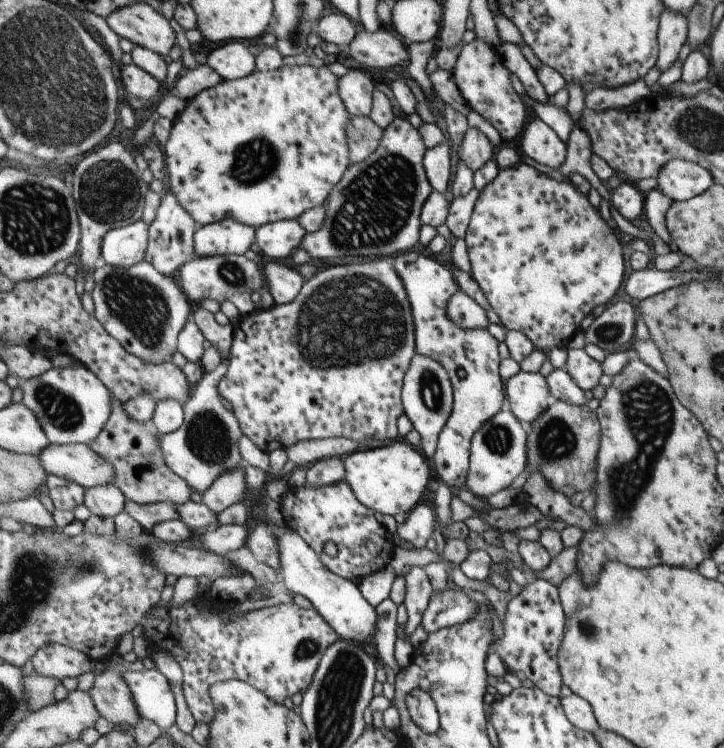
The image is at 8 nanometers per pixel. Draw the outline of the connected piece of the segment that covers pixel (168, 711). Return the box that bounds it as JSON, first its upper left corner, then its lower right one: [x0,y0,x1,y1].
[121,668,177,730]

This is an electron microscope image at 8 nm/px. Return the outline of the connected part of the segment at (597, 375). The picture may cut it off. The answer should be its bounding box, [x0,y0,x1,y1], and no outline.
[565,349,601,390]

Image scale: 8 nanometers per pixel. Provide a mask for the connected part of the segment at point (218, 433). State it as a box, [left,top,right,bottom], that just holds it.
[162,358,244,494]

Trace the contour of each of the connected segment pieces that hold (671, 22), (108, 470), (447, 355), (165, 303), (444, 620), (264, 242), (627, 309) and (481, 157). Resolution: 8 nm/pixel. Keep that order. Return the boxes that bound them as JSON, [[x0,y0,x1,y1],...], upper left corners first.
[[657,10,687,74],[39,444,116,489],[393,252,506,488],[92,261,193,364],[421,587,481,634],[256,219,309,258],[584,300,637,353],[458,128,495,171]]

